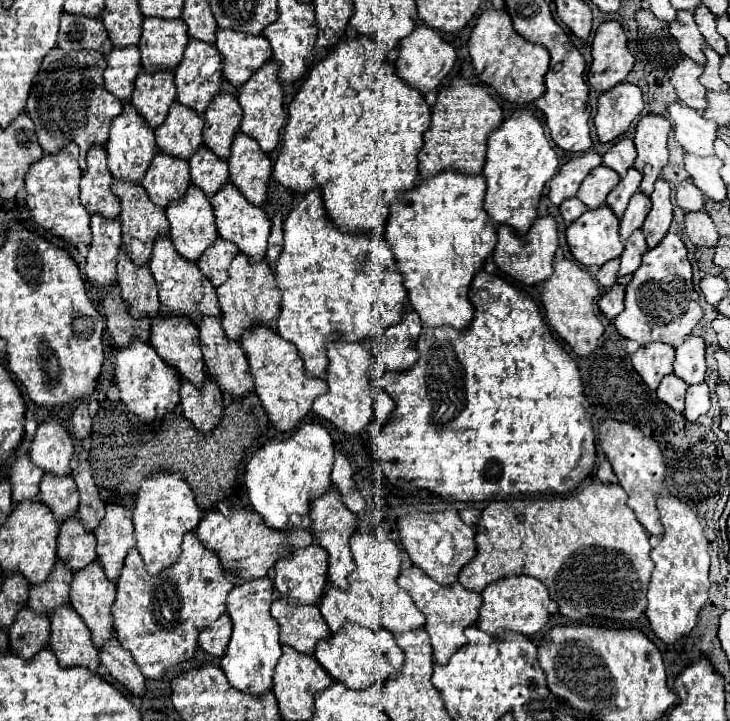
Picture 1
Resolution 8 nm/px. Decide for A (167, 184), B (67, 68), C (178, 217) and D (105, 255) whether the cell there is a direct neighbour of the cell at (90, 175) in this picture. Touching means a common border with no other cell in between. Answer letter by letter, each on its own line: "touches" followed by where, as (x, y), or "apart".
A: apart
B: touches (91, 148)
C: apart
D: touches (104, 217)

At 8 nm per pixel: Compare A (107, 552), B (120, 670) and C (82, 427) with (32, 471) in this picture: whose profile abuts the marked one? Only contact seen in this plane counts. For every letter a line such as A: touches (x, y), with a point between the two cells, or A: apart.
A: apart
B: apart
C: apart

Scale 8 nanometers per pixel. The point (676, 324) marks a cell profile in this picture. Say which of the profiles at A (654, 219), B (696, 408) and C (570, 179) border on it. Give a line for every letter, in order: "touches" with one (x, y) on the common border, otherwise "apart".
A: touches (659, 242)
B: apart
C: apart

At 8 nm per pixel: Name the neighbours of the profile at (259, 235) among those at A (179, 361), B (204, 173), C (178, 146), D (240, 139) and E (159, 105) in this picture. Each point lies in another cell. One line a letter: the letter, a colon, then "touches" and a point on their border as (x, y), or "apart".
A: apart
B: touches (219, 188)
C: apart
D: touches (244, 196)
E: apart

